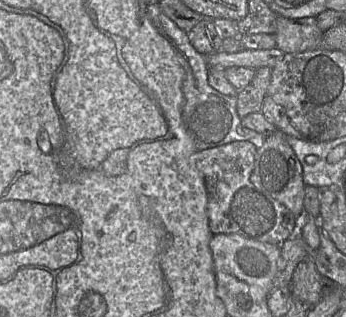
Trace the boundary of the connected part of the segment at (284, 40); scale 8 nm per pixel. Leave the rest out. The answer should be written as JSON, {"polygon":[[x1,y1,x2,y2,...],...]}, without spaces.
{"polygon":[[278,16,276,20,276,48,284,53,314,50,321,47,323,32,315,17,290,19]]}

